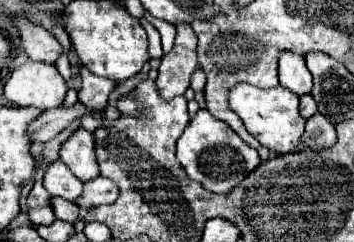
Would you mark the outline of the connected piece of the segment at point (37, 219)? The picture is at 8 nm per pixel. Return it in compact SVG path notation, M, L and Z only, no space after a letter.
M47 161L41 162L36 177L34 177L34 187L28 195L28 207L30 207L28 215L34 225L50 225L56 221L56 215L54 215L54 209L50 203L50 195L42 185L42 177L44 177L48 164Z

